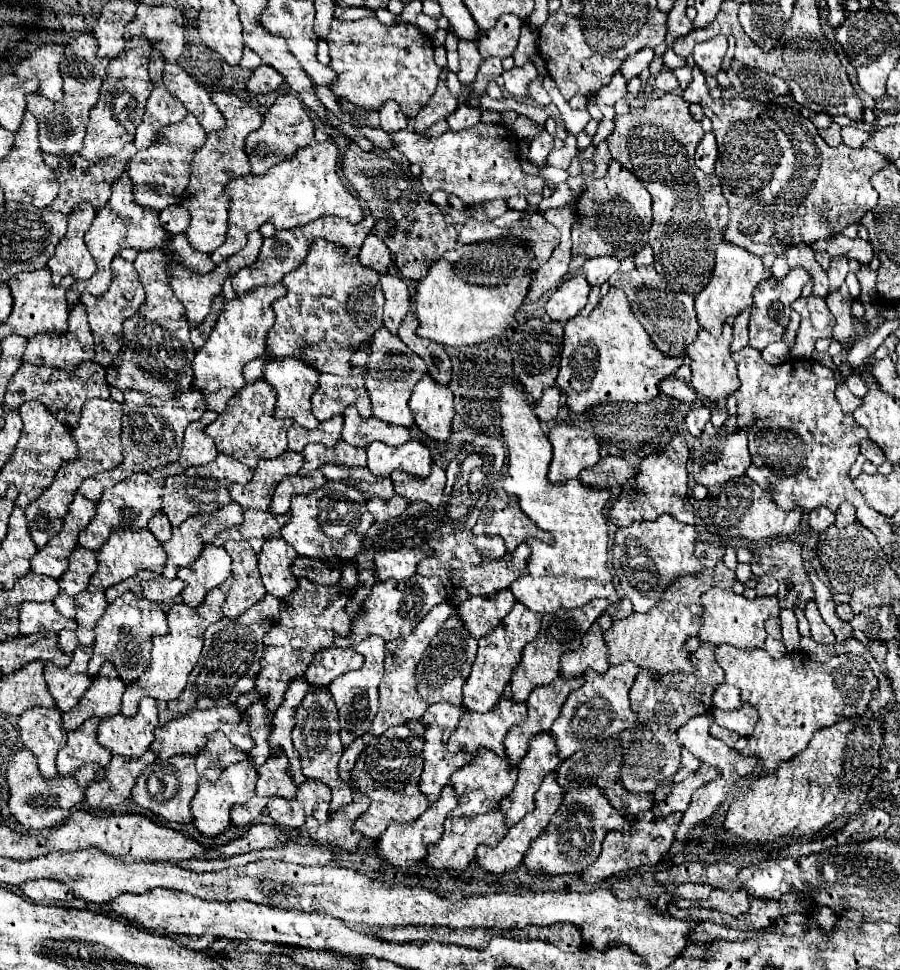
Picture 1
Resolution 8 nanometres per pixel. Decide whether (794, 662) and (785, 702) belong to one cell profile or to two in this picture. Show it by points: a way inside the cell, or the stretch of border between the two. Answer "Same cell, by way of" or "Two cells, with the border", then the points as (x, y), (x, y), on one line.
Same cell, by way of (795, 680)

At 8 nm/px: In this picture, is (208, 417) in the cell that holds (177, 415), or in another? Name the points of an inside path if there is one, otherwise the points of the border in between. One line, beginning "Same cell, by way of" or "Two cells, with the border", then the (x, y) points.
Two cells, with the border (147, 472), (179, 460), (187, 425), (198, 421), (206, 410)

